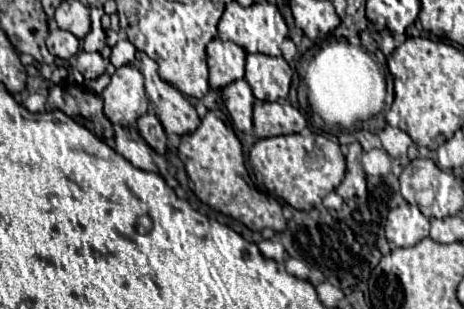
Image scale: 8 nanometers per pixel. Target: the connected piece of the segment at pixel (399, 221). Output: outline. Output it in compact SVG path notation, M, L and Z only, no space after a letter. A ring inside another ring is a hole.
M399 205L387 215L385 235L397 247L411 247L429 235L429 217L417 205Z

